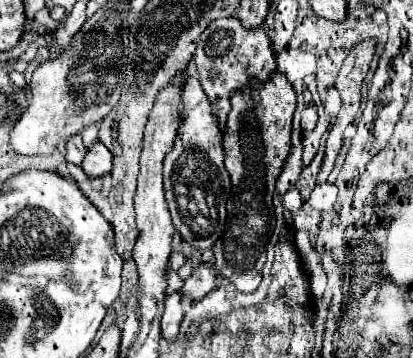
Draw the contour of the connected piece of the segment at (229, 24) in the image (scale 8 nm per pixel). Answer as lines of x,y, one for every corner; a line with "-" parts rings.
221,18
209,24
209,28
205,28
205,32
197,38
193,60
197,64
199,82
221,120
221,128
225,128
225,116
229,114
231,92
241,88
249,78
269,80
269,74
277,68
271,40
267,38
265,30
261,26
255,30
247,30
237,18

